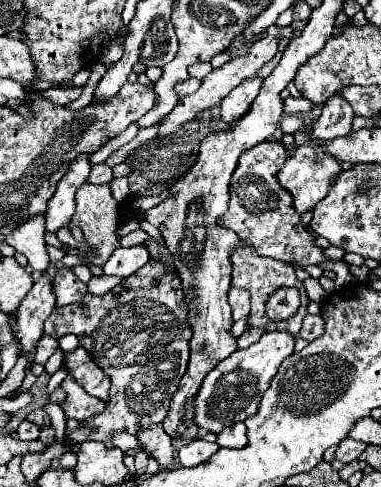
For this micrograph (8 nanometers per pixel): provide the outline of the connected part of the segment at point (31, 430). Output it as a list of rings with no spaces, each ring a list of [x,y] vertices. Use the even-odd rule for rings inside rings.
[[[24,420],[20,426],[18,426],[18,438],[24,440],[24,442],[32,442],[32,440],[38,440],[38,434],[40,434],[40,428],[28,420]]]

